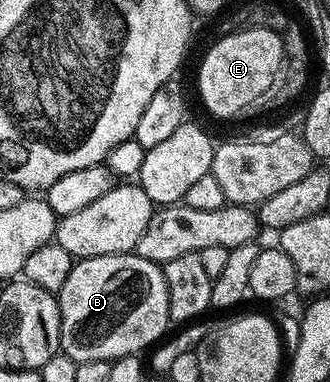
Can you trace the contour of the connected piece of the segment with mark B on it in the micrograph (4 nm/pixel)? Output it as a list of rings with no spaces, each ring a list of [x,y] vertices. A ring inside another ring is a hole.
[[[135,252],[91,256],[74,261],[71,276],[67,276],[56,299],[61,309],[61,350],[64,357],[76,363],[87,360],[113,362],[128,354],[140,355],[141,350],[159,341],[165,329],[171,326],[164,269],[156,262],[143,260]]]

